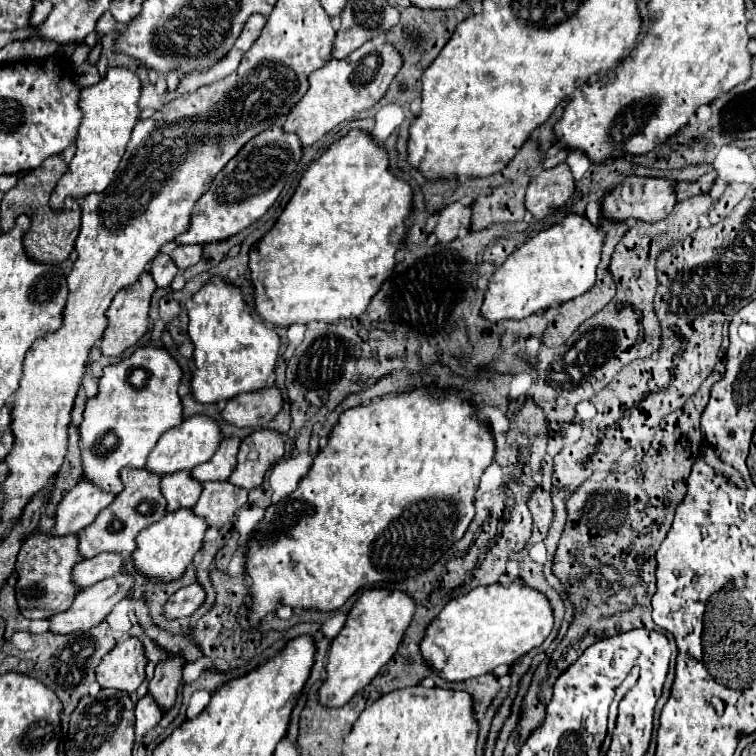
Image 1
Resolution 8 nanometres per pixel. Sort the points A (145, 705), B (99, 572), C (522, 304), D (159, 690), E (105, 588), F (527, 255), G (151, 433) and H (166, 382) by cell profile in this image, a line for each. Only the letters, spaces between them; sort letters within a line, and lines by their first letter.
A
B
C F
D
E
G H

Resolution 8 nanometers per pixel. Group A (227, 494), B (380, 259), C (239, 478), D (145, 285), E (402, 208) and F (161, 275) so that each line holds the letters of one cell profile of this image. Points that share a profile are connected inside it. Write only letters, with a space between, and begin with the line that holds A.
A
B E
C
D
F

